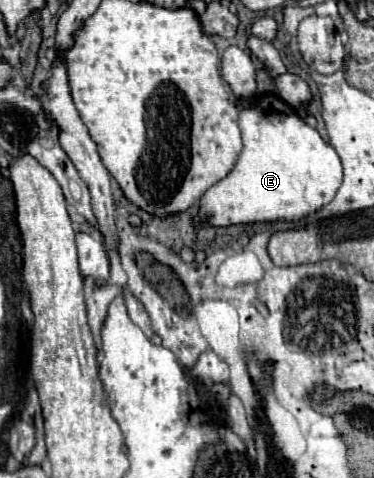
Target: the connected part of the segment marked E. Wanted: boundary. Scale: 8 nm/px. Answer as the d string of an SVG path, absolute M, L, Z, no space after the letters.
M276 93L258 95L254 105L240 109L238 125L244 149L228 177L202 195L200 221L210 221L212 227L300 221L334 199L342 183L342 163L336 149Z

